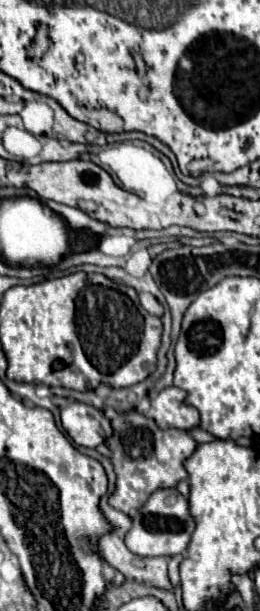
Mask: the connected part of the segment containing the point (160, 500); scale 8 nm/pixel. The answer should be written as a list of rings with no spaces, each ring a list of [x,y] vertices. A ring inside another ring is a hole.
[[[160,489],[136,511],[132,527],[126,533],[124,541],[126,547],[140,557],[172,557],[188,547],[194,529],[196,521],[190,513],[188,499],[176,489]]]

